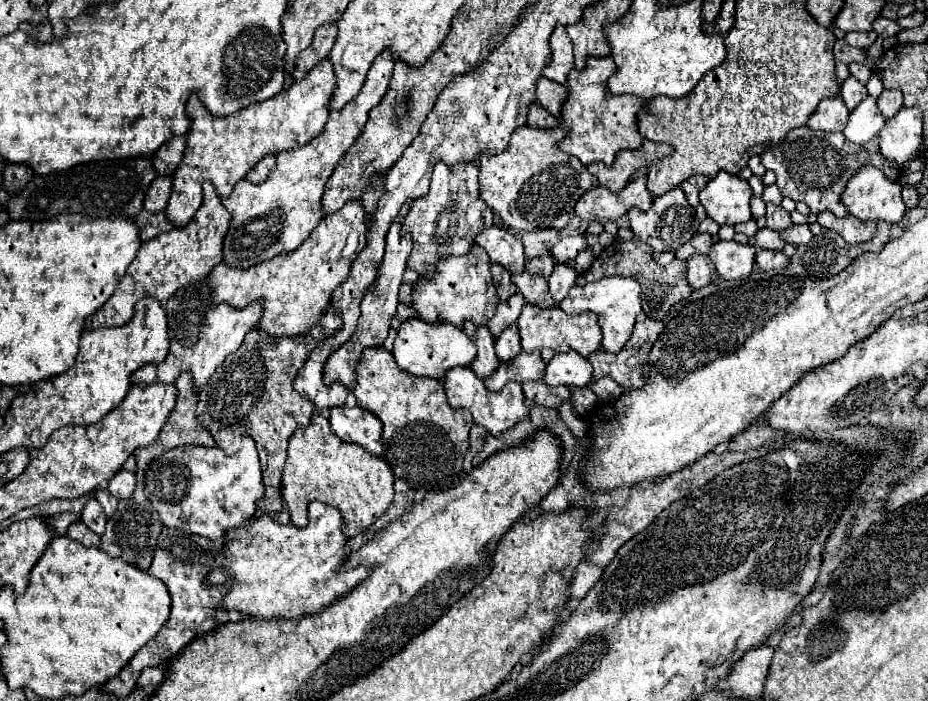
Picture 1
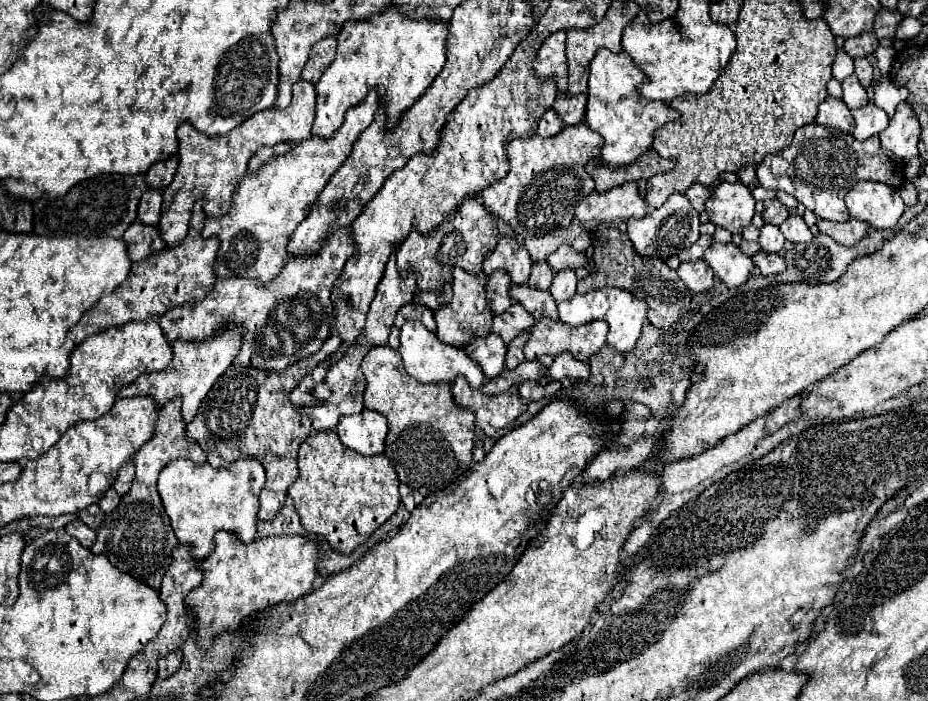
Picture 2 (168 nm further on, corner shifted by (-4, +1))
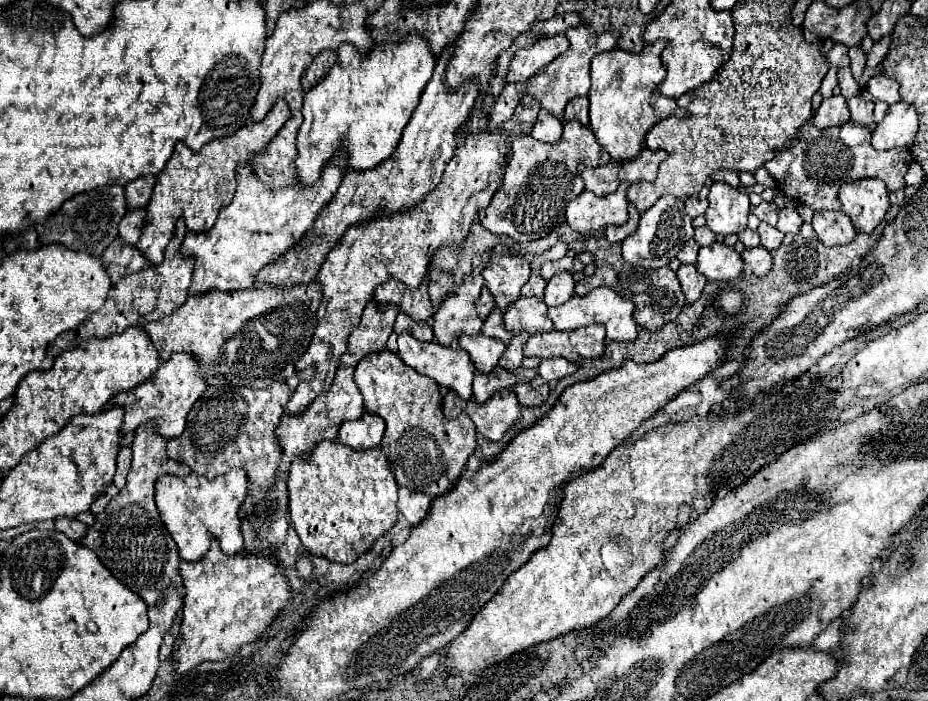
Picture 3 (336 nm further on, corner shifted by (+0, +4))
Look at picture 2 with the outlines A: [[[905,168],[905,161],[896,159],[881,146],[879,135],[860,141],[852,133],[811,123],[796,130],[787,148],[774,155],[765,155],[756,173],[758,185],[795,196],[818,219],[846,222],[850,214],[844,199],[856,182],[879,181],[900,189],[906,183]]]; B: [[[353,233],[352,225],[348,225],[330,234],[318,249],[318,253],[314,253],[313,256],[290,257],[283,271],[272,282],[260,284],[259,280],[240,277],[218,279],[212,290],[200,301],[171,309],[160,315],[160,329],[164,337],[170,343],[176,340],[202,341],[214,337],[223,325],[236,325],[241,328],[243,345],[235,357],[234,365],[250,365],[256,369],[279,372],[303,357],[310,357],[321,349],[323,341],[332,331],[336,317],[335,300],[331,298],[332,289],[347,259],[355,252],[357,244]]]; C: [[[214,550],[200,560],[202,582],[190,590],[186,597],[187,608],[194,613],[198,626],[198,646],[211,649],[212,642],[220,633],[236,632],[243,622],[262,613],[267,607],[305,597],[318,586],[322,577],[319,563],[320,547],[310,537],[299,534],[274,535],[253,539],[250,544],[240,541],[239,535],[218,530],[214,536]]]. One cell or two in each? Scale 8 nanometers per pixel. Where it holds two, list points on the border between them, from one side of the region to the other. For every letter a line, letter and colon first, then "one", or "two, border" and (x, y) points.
A: one
B: one
C: one

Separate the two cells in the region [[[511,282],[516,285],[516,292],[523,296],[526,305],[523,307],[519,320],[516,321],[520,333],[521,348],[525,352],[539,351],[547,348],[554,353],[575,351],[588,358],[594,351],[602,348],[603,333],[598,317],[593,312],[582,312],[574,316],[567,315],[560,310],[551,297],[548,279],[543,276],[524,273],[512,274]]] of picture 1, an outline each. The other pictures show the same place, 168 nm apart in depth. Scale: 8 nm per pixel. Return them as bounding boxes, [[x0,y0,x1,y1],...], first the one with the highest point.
[[511,270,557,310],[516,304,603,358]]

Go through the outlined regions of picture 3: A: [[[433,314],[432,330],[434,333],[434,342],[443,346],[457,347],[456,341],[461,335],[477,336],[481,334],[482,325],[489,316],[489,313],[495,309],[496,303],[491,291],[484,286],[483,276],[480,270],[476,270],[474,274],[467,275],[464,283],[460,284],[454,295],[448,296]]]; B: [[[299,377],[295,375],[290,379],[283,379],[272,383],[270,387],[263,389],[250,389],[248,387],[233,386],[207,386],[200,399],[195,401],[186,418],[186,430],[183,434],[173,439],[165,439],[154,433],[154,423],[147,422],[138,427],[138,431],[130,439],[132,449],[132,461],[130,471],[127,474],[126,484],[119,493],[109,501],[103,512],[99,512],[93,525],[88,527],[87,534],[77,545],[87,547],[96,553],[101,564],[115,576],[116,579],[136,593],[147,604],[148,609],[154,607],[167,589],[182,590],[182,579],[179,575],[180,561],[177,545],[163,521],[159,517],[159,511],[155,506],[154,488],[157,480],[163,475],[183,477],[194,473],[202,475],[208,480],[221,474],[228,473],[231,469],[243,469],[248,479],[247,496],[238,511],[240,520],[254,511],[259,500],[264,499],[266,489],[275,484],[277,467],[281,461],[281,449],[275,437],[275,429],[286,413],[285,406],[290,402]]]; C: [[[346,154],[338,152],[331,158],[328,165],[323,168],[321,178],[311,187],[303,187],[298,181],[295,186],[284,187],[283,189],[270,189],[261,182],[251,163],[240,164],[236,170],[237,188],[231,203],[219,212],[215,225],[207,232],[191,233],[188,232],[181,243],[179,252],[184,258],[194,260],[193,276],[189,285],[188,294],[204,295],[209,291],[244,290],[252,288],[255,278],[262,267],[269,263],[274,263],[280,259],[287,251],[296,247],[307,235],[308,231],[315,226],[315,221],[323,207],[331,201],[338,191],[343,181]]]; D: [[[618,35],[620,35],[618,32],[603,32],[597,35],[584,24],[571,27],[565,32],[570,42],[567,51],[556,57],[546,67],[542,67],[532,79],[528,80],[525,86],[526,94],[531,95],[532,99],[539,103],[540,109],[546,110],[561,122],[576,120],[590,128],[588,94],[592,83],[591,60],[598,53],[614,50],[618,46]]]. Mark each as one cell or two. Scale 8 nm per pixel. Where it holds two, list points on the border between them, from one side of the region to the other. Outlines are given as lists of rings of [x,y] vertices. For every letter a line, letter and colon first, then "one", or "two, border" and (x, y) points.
A: two, border (484, 286), (474, 303), (476, 314), (483, 322)
B: two, border (168, 439), (165, 446), (166, 456), (182, 462), (192, 472)
C: one
D: two, border (587, 96), (575, 96), (564, 107), (564, 121)

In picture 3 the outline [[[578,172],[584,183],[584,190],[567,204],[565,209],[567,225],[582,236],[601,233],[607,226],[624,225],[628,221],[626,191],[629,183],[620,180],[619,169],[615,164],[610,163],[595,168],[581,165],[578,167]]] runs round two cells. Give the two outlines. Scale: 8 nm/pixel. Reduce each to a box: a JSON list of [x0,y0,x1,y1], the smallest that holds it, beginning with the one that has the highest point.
[[578,163,620,196],[567,180,628,236]]

